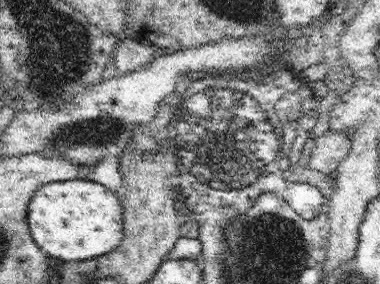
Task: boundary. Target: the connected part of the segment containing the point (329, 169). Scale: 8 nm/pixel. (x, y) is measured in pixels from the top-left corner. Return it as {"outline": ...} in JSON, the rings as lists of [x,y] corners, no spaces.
{"outline":[[[330,128],[324,135],[315,137],[315,147],[309,159],[310,169],[327,175],[334,174],[352,146],[350,138],[352,135],[348,131],[332,131]]]}

